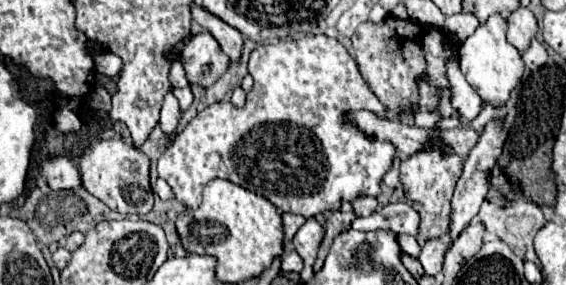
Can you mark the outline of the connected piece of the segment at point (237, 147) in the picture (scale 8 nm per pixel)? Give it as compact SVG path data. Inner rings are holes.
M311 35L297 41L261 45L249 55L249 73L255 83L243 107L223 101L205 107L177 135L173 145L161 153L157 173L171 185L179 203L197 209L201 205L201 191L211 179L227 179L263 195L279 211L303 217L337 211L343 201L353 203L361 195L377 197L381 193L381 181L393 165L395 147L389 141L367 137L345 119L345 109L369 109L377 117L385 117L387 111L361 79L353 57L341 41L327 35Z

